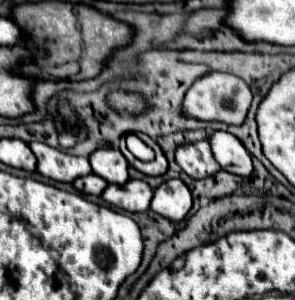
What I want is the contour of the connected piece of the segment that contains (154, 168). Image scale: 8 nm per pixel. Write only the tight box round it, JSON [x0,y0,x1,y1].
[121,133,167,175]

